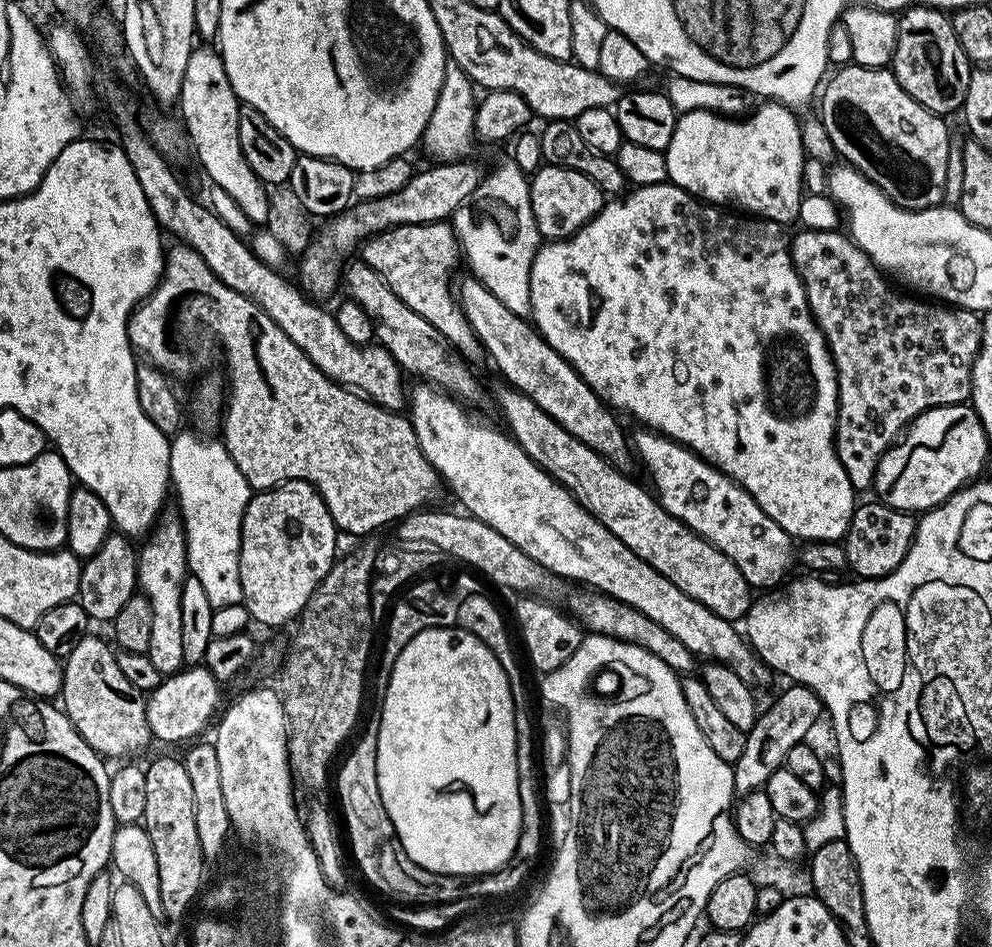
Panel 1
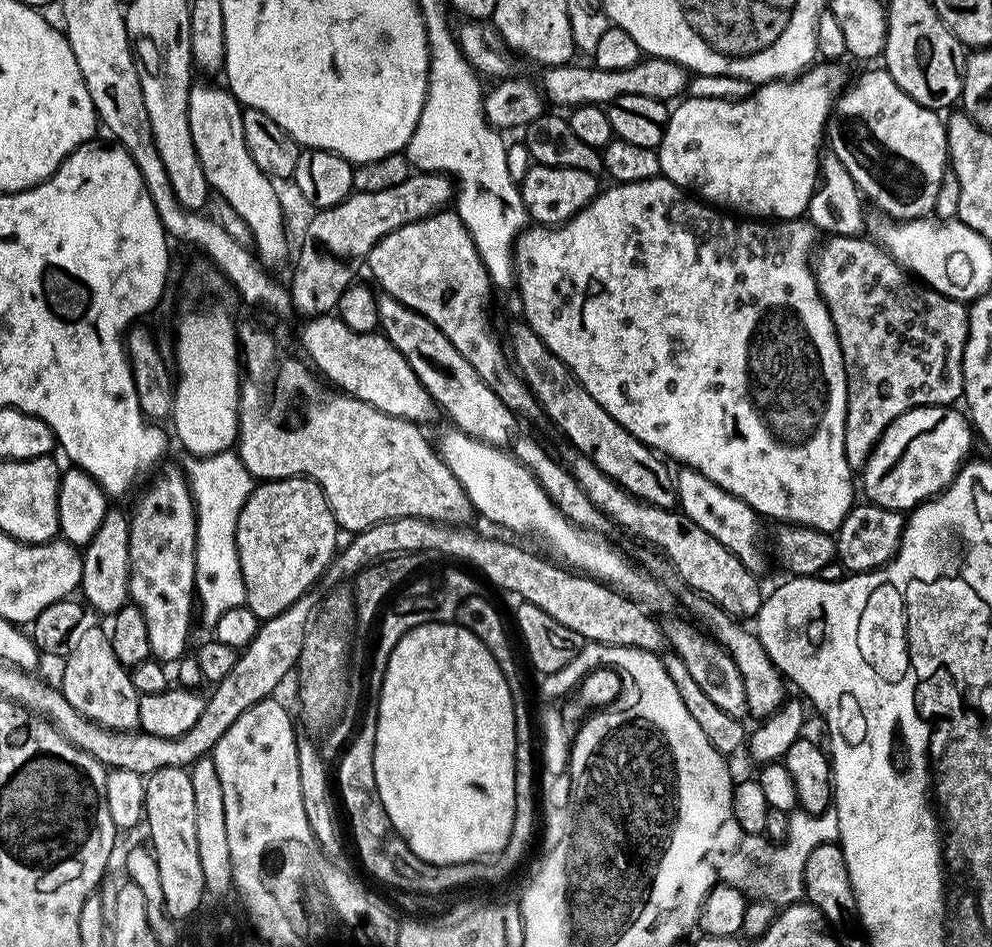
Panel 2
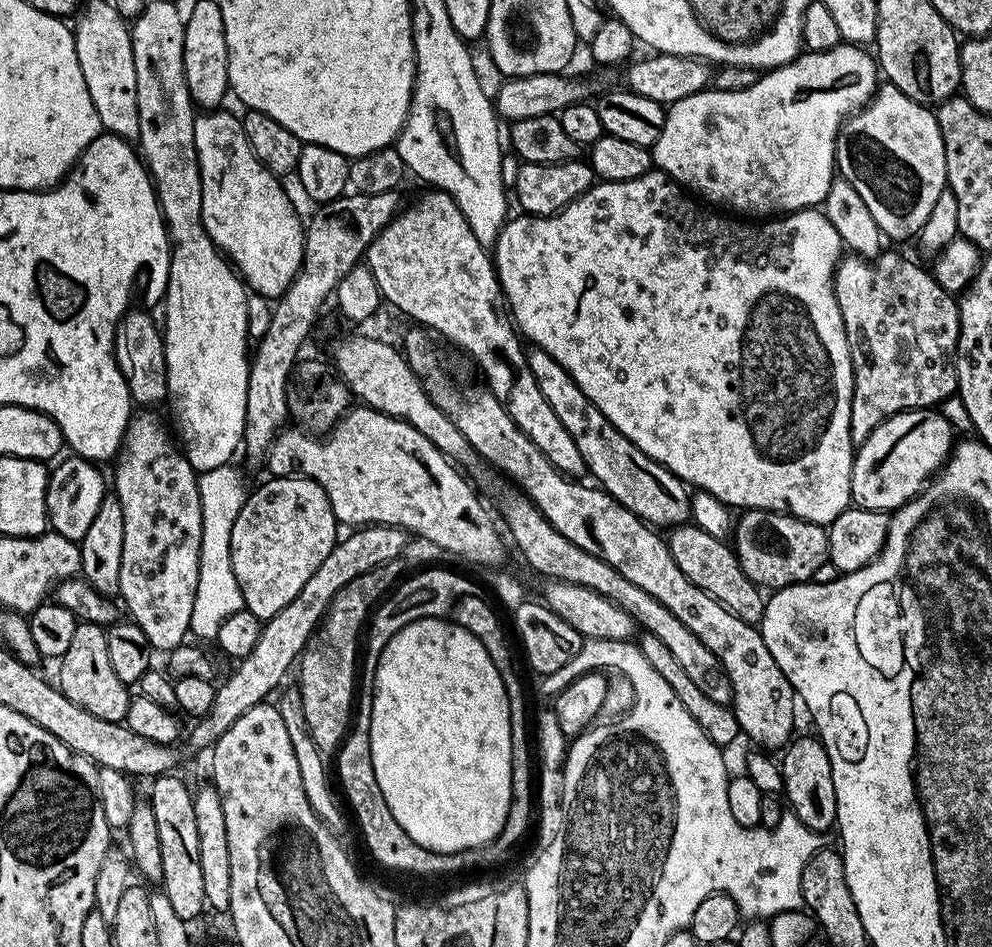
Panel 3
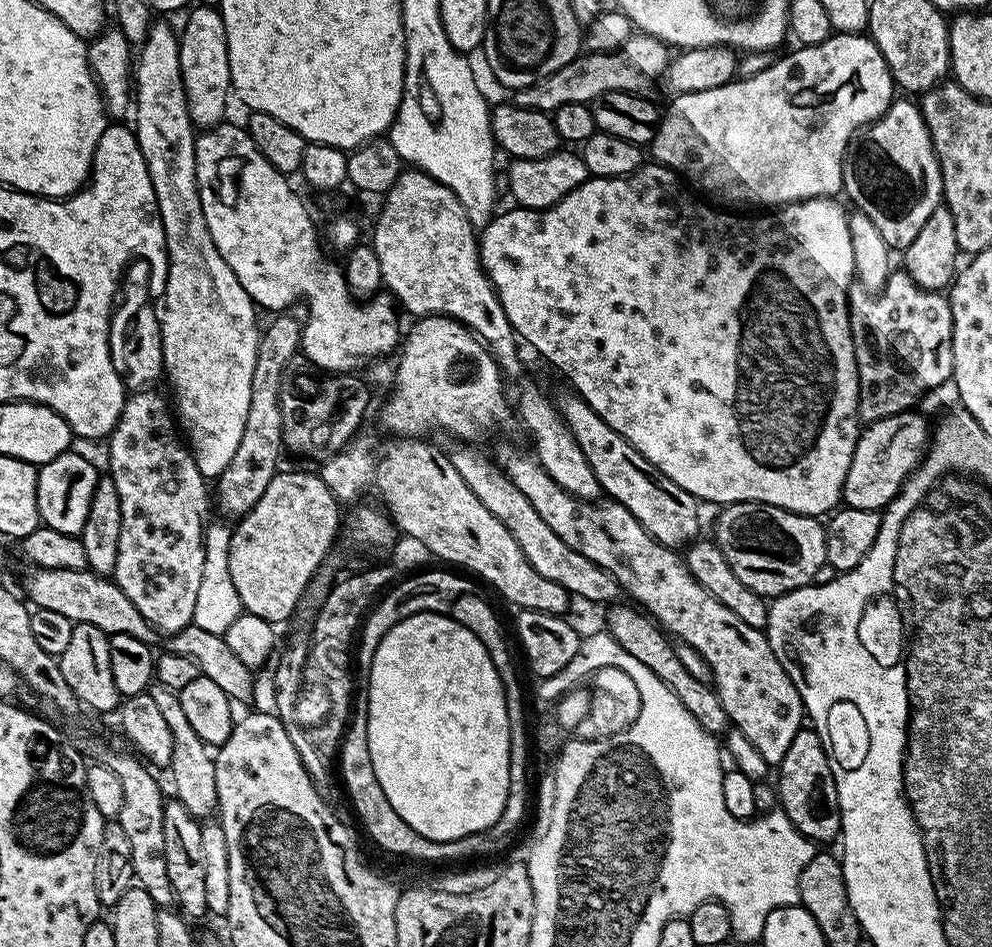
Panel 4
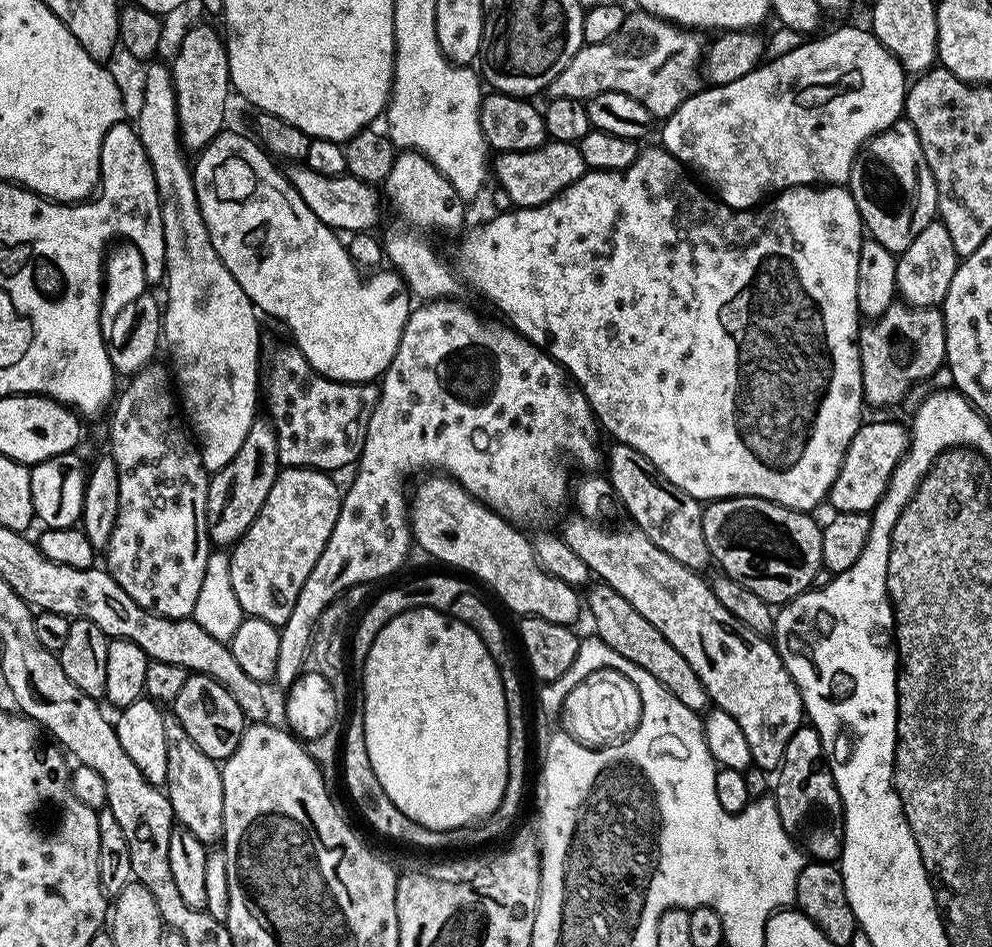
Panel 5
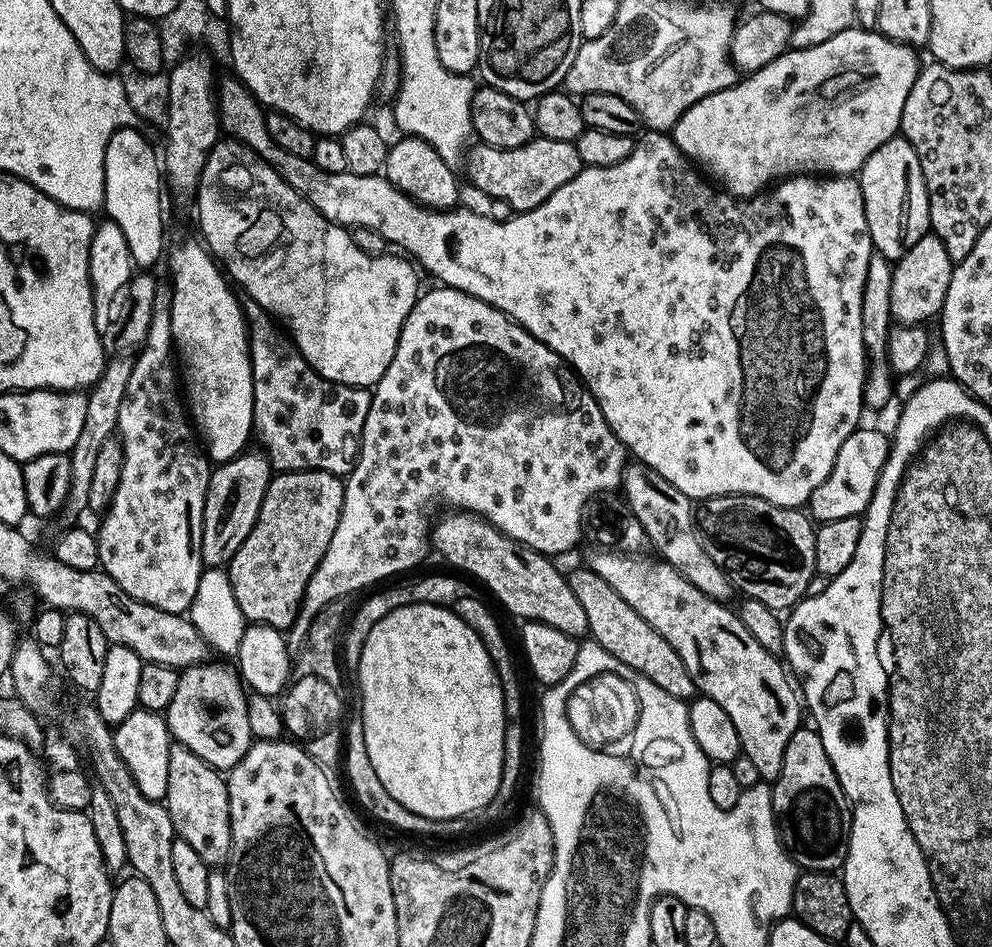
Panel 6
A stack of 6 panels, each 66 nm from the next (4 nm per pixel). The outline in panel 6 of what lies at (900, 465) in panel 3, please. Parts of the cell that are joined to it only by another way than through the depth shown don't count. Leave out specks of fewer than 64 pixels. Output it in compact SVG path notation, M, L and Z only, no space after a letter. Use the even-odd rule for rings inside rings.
M857 427L856 431L850 434L850 438L846 438L846 442L842 442L842 450L838 450L838 458L834 458L834 466L830 470L826 482L822 482L822 486L818 486L818 490L814 490L810 501L810 512L817 521L823 522L851 516L863 517L867 512L876 489L876 483L888 457L890 440L887 435L883 436L878 429L864 427Z

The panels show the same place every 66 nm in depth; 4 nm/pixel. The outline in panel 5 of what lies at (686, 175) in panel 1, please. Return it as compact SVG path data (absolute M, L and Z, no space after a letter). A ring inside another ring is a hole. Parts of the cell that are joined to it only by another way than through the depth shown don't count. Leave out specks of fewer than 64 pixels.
M867 27L836 28L833 32L826 33L821 40L814 39L816 38L805 39L803 41L805 44L800 44L797 48L782 53L777 60L770 61L771 59L769 59L767 62L761 63L760 67L750 74L742 74L742 78L738 78L734 82L708 86L696 91L693 96L687 96L682 102L682 106L678 106L678 110L674 110L674 114L670 114L663 121L664 129L660 132L659 143L674 158L678 158L685 168L695 173L711 189L716 199L721 200L726 206L751 210L761 202L767 201L770 194L783 192L786 188L847 185L852 173L852 164L856 161L856 156L866 141L871 140L880 132L888 131L891 124L904 116L904 97L910 87L909 81L904 81L906 79L905 70L899 60L895 60L884 49L878 42L878 38L872 35Z

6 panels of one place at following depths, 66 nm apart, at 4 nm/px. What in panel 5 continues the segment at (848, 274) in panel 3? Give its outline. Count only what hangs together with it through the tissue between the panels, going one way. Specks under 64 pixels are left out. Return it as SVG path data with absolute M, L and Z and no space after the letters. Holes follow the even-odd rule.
M897 302L877 317L876 328L863 325L858 343L864 404L884 408L896 404L915 384L932 380L939 368L945 367L945 322L941 309L913 308Z

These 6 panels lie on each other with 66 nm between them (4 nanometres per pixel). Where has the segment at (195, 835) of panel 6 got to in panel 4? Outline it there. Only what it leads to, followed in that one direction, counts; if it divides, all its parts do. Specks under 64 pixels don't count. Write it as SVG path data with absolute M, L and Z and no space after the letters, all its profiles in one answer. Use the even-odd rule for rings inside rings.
M153 683L149 687L148 696L154 698L154 703L158 705L158 711L162 713L162 718L166 721L166 727L170 730L170 738L174 740L174 754L170 754L170 762L167 771L172 772L172 788L175 799L186 806L186 810L197 818L208 818L217 811L218 786L214 782L214 766L216 761L209 745L205 744L198 734L194 734L194 726L190 726L190 721L186 718L186 713L182 710L182 702L179 695L166 686Z

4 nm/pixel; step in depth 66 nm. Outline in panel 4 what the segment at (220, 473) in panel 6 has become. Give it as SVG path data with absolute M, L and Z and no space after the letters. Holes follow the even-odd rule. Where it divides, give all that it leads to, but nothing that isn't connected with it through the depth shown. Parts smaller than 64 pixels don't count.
M276 314L271 317L268 328L260 333L260 345L254 362L254 378L250 378L250 410L246 410L246 426L238 441L238 450L230 458L230 466L214 480L214 504L228 516L244 516L266 494L266 486L276 477L280 464L280 452L285 451L280 409L280 384L289 364L297 359L302 331L301 317L292 314Z

